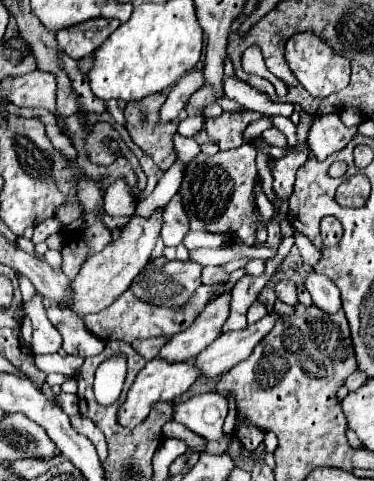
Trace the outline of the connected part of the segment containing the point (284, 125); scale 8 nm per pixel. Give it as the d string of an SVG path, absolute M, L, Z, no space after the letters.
M267 116L267 118L271 118L271 120L273 120L273 126L285 134L289 146L295 146L295 144L297 144L295 124L293 124L289 118L285 118L285 116Z

